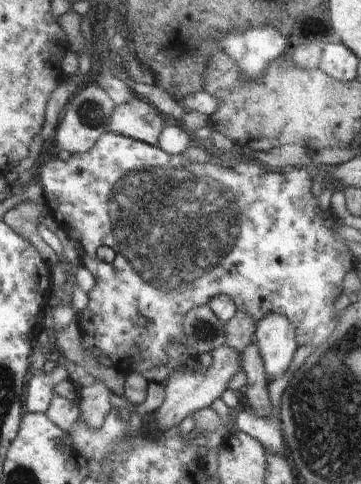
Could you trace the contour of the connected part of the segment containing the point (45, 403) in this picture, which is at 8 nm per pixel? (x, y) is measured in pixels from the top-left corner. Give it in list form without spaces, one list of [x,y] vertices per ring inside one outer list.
[[[42,373],[31,377],[26,383],[23,408],[28,413],[46,413],[53,398],[53,389],[59,383],[59,375]]]

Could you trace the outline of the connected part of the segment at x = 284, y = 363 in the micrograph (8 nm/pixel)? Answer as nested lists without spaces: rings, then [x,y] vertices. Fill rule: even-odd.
[[[268,314],[257,322],[254,338],[264,362],[267,380],[282,376],[298,349],[294,324],[290,324],[284,316]]]

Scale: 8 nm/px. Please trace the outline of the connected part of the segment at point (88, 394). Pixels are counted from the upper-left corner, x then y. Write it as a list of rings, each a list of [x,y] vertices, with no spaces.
[[[94,378],[93,384],[86,387],[78,387],[77,391],[76,403],[82,410],[86,426],[92,428],[92,430],[98,430],[104,424],[104,420],[106,420],[106,416],[108,416],[108,412],[112,408],[106,384],[104,384],[103,380]]]

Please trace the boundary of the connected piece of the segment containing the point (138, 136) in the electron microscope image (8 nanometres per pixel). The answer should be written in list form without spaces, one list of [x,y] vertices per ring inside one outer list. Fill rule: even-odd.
[[[136,95],[118,104],[112,112],[110,131],[158,147],[165,128],[161,112],[148,100]]]

